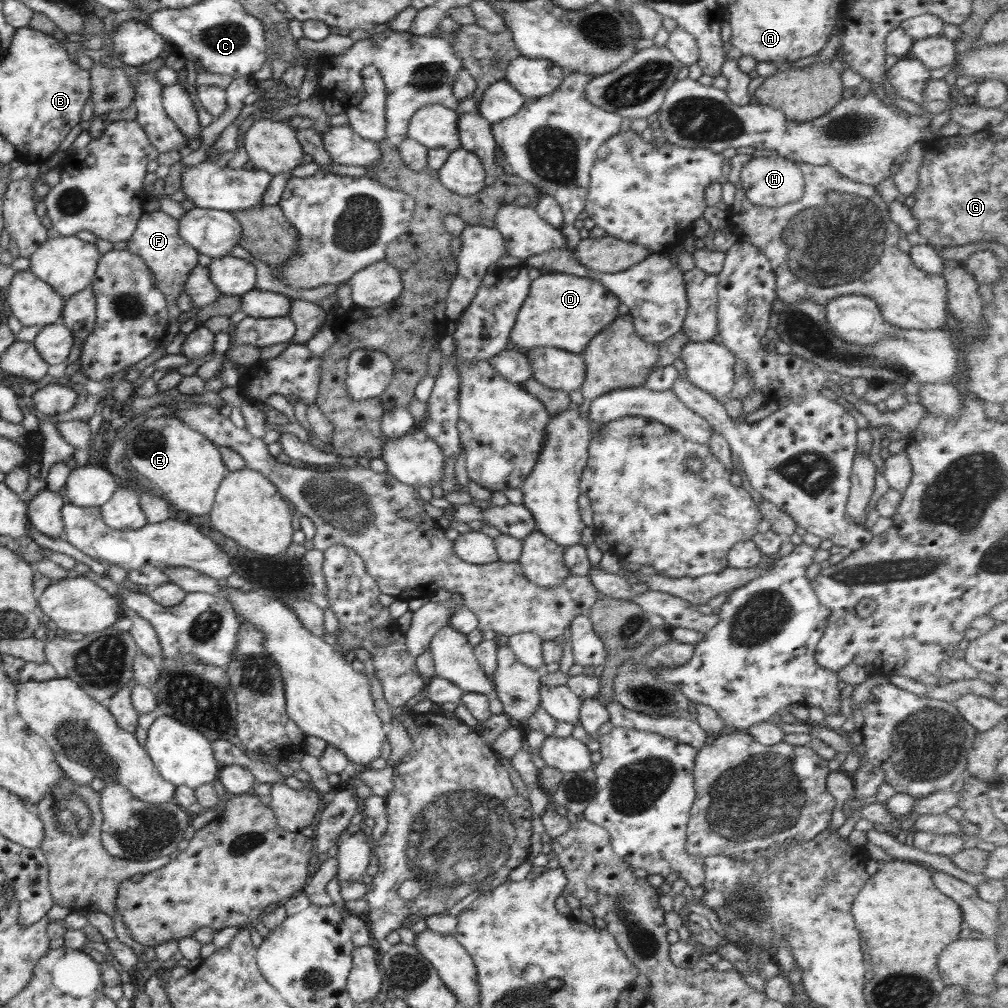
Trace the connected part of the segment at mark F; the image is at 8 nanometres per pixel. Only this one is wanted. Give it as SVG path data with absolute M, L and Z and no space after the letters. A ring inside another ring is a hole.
M163 211L144 212L136 224L136 230L127 240L127 250L132 254L140 256L141 260L148 265L150 272L155 278L155 284L164 293L168 302L168 328L165 337L160 344L162 347L172 342L174 337L179 332L179 316L181 312L176 307L179 294L184 291L184 285L188 280L190 271L199 265L199 253L195 248L184 242L184 239L179 235L178 221L172 216Z

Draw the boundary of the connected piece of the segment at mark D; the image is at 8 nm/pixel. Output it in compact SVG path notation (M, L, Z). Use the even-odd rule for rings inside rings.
M545 272L536 279L531 280L531 287L529 290L529 295L526 297L522 308L518 311L516 315L516 322L512 327L512 332L510 333L510 346L516 346L520 348L534 348L534 347L554 347L559 348L568 352L573 352L576 354L582 354L583 350L587 348L588 343L596 336L597 332L604 330L618 315L618 305L621 302L616 298L615 294L612 294L605 286L602 286L596 279L590 277L579 277L576 275L566 274L566 273L554 273L554 272Z

